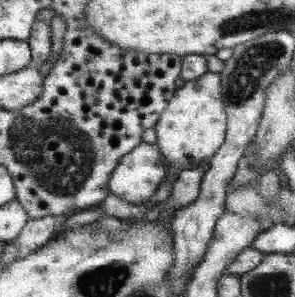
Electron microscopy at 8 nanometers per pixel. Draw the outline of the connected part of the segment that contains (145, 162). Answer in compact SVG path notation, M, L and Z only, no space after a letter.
M141 143L128 155L122 156L111 175L111 194L131 202L144 204L159 190L165 176L164 154L158 144Z

